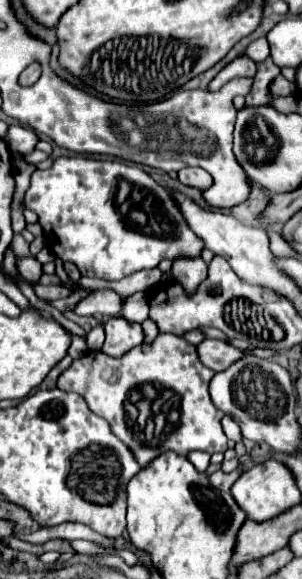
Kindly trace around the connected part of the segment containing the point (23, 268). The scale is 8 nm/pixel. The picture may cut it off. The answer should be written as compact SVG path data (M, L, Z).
M16 258L16 266L22 278L28 280L30 284L36 284L42 276L42 264L36 258Z

